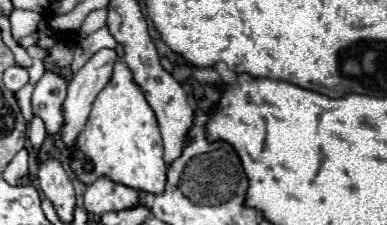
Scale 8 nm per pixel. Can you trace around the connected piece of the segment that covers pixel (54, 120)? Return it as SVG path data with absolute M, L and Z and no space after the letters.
M56 70L46 72L32 92L32 112L40 116L46 124L46 130L56 136L58 148L62 148L62 152L70 156L70 152L62 146L60 140L60 124L64 122L62 118L64 96L66 96L66 82L60 78Z

